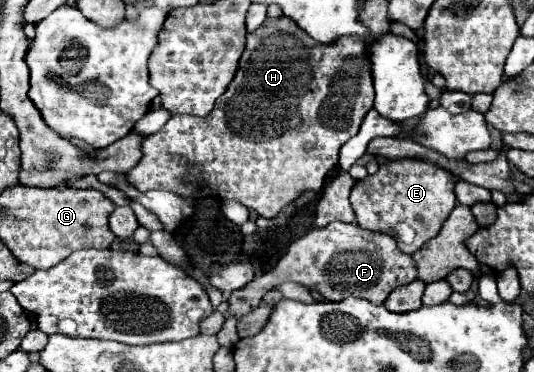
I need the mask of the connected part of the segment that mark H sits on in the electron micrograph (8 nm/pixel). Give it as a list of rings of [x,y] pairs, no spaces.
[[[287,16],[267,18],[255,32],[247,34],[247,46],[245,46],[245,52],[243,52],[243,56],[239,60],[239,70],[237,70],[233,82],[227,86],[225,94],[221,98],[217,98],[215,108],[205,118],[197,118],[197,116],[189,116],[189,114],[173,114],[169,118],[169,122],[157,134],[151,134],[151,136],[147,136],[143,140],[143,144],[141,144],[143,158],[139,160],[139,164],[133,170],[127,172],[127,180],[139,192],[147,192],[147,190],[169,190],[169,192],[179,192],[181,196],[187,196],[191,202],[193,202],[193,198],[201,198],[201,196],[233,198],[233,200],[245,204],[247,208],[255,210],[259,216],[273,218],[285,204],[289,204],[291,200],[295,200],[305,190],[319,192],[323,188],[323,182],[325,182],[327,172],[333,170],[335,164],[337,164],[341,146],[351,136],[357,134],[363,116],[371,108],[373,108],[371,58],[369,58],[369,44],[363,38],[359,38],[359,36],[341,36],[341,38],[337,38],[331,44],[315,44],[311,48],[311,36],[309,34],[303,34],[303,30],[291,18],[287,18]]]

